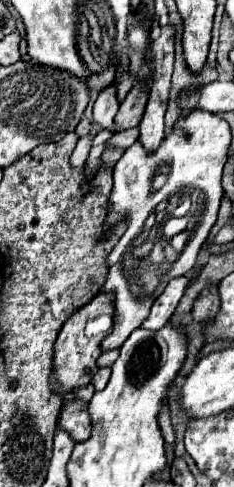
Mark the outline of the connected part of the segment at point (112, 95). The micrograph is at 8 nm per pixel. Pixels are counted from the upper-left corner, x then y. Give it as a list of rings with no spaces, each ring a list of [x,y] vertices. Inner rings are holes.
[[[113,84],[101,90],[101,94],[97,96],[93,106],[93,120],[101,128],[113,128],[113,118],[117,114],[117,108],[119,108],[119,100],[117,100],[117,88]]]

